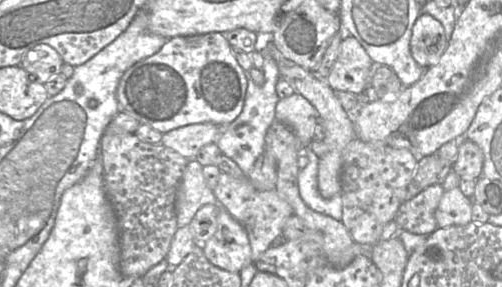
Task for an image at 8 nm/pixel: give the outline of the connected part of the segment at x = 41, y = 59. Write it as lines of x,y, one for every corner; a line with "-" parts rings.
38,44
27,51
20,63
31,80
45,84
61,73
64,62
59,53
47,44

